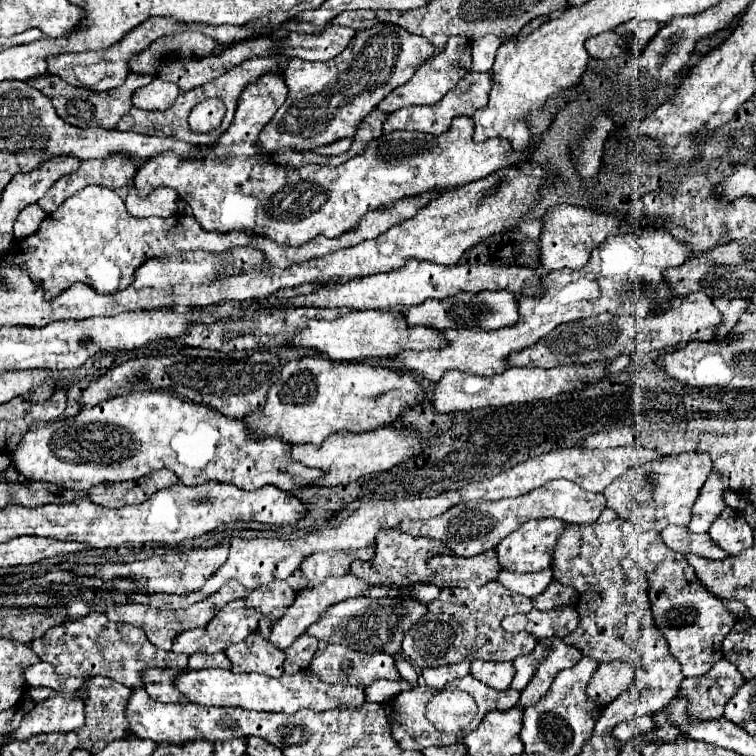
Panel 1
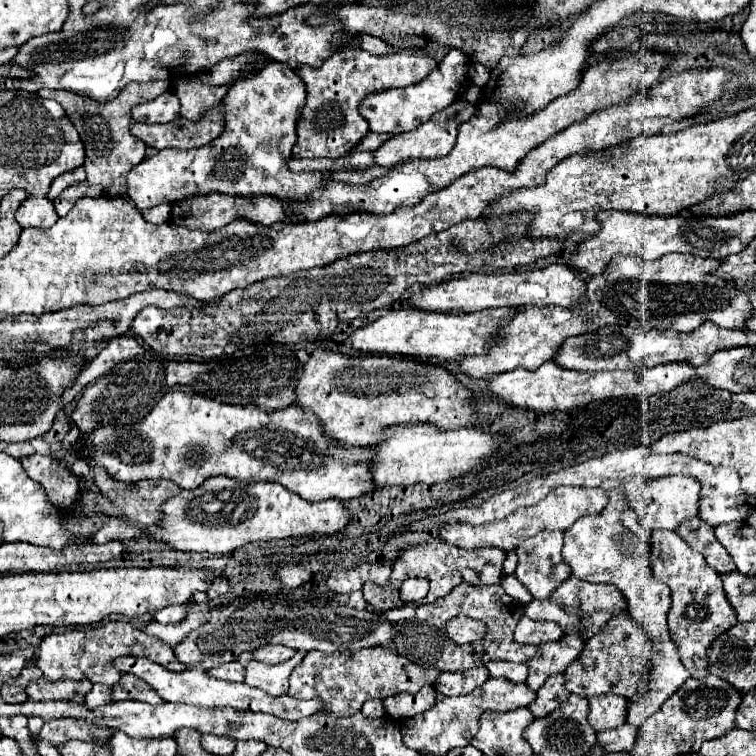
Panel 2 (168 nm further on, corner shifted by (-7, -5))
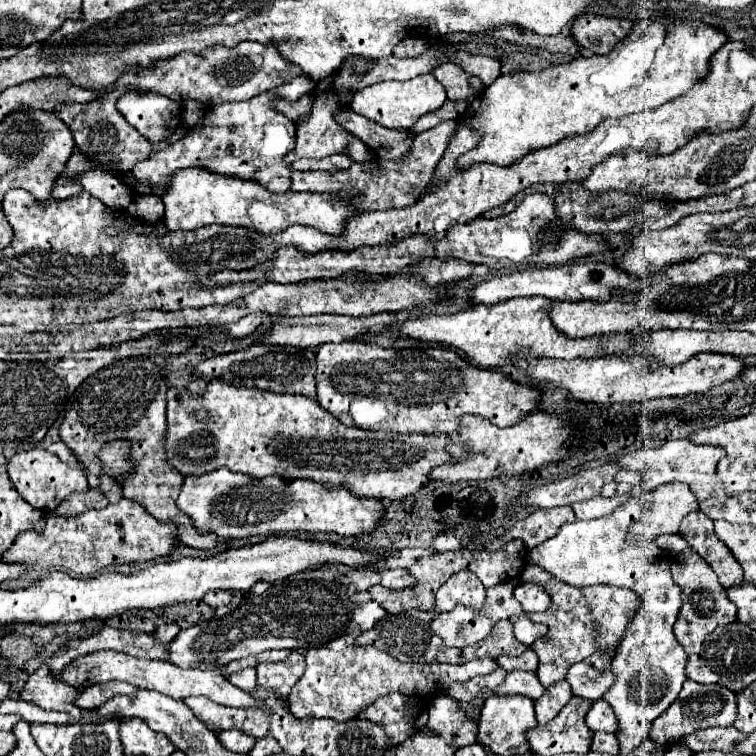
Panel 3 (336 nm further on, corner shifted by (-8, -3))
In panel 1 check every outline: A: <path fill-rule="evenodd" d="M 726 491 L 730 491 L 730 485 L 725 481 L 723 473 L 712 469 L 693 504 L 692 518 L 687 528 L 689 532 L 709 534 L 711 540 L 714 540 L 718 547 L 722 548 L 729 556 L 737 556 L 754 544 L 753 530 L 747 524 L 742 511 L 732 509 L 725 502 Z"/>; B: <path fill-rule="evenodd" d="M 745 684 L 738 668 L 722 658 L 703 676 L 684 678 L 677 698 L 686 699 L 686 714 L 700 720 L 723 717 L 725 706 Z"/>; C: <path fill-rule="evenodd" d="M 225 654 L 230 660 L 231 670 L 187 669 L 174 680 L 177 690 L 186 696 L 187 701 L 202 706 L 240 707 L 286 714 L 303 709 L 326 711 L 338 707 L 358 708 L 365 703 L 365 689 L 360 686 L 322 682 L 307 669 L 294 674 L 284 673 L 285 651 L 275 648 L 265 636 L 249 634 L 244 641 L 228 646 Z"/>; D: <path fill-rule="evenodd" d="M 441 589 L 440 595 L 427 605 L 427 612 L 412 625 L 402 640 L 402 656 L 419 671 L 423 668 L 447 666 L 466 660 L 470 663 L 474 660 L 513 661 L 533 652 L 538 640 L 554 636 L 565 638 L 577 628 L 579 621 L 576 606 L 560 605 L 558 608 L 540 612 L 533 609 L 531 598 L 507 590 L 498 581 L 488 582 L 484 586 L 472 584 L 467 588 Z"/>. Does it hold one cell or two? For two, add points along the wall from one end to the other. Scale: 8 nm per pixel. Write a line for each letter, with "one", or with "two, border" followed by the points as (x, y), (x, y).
A: two, border (729, 507), (726, 507), (709, 525), (707, 533)
B: one
C: two, border (230, 670), (236, 673), (254, 671), (271, 677), (278, 677), (284, 673)
D: two, border (532, 609), (525, 613), (507, 615), (500, 624), (507, 631), (528, 631), (538, 639)

